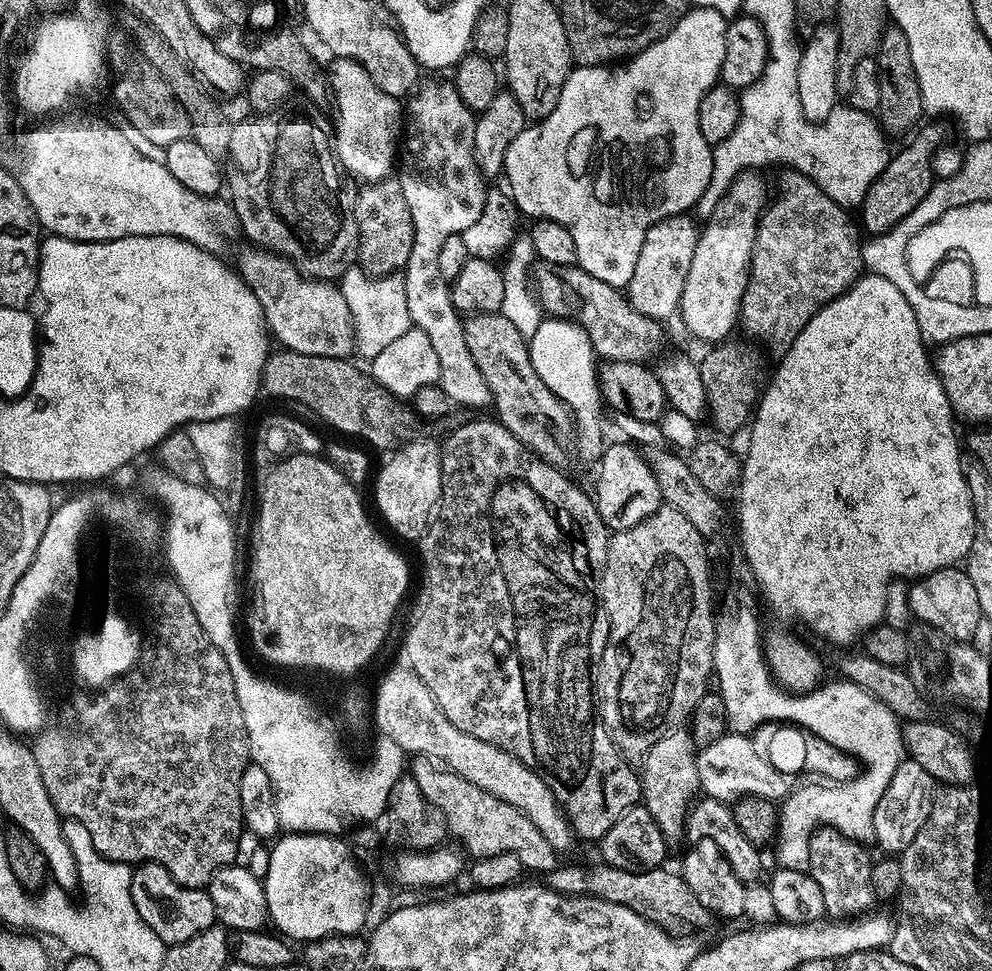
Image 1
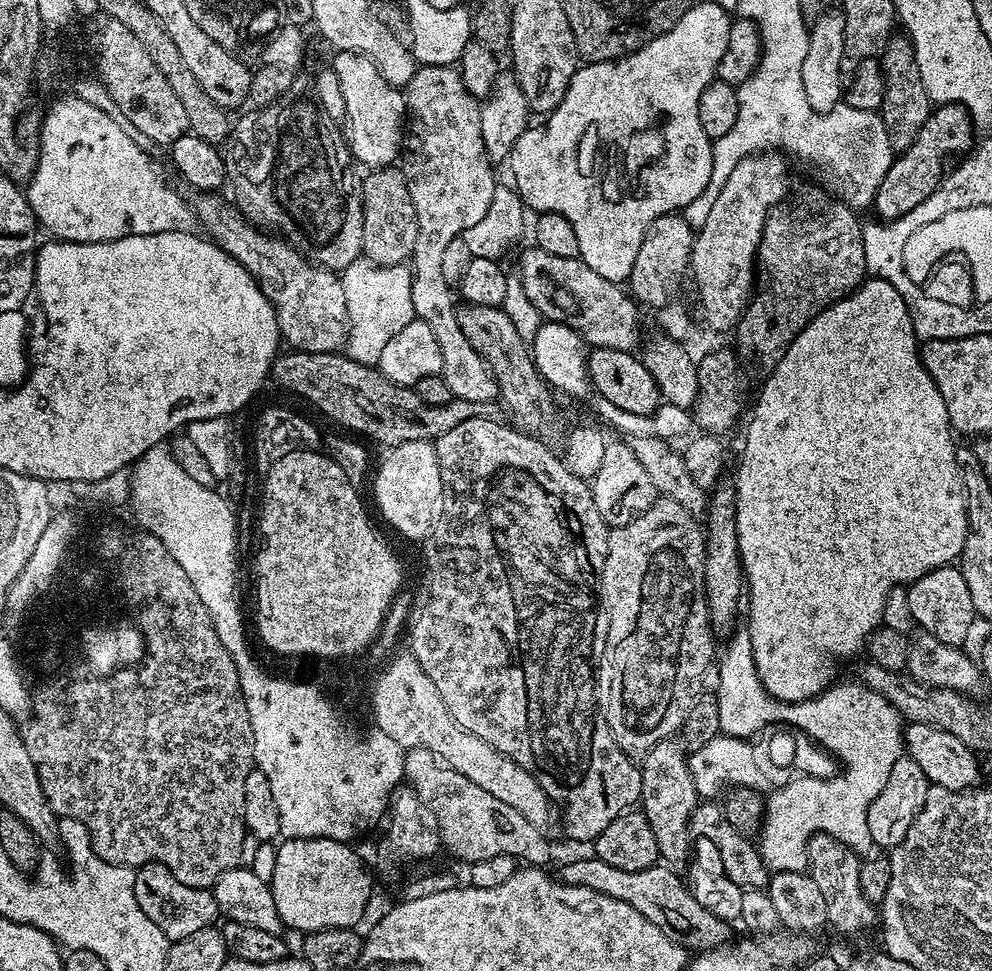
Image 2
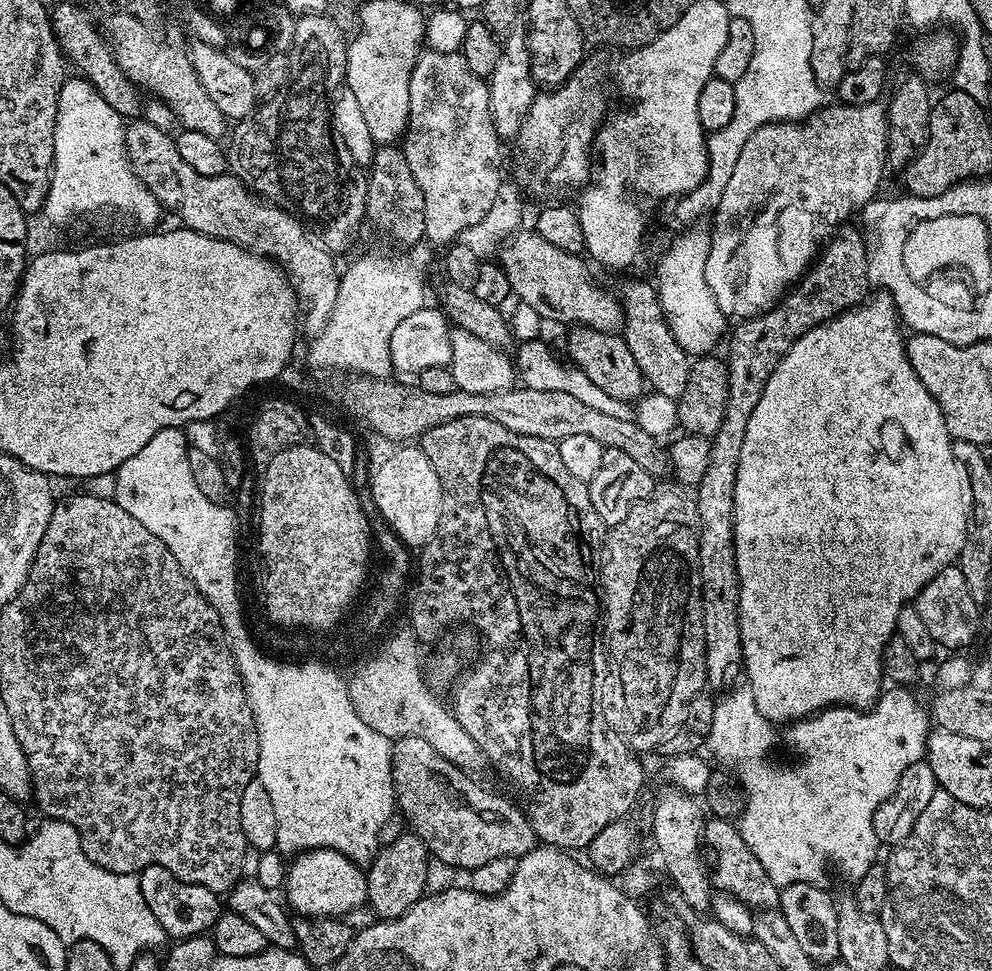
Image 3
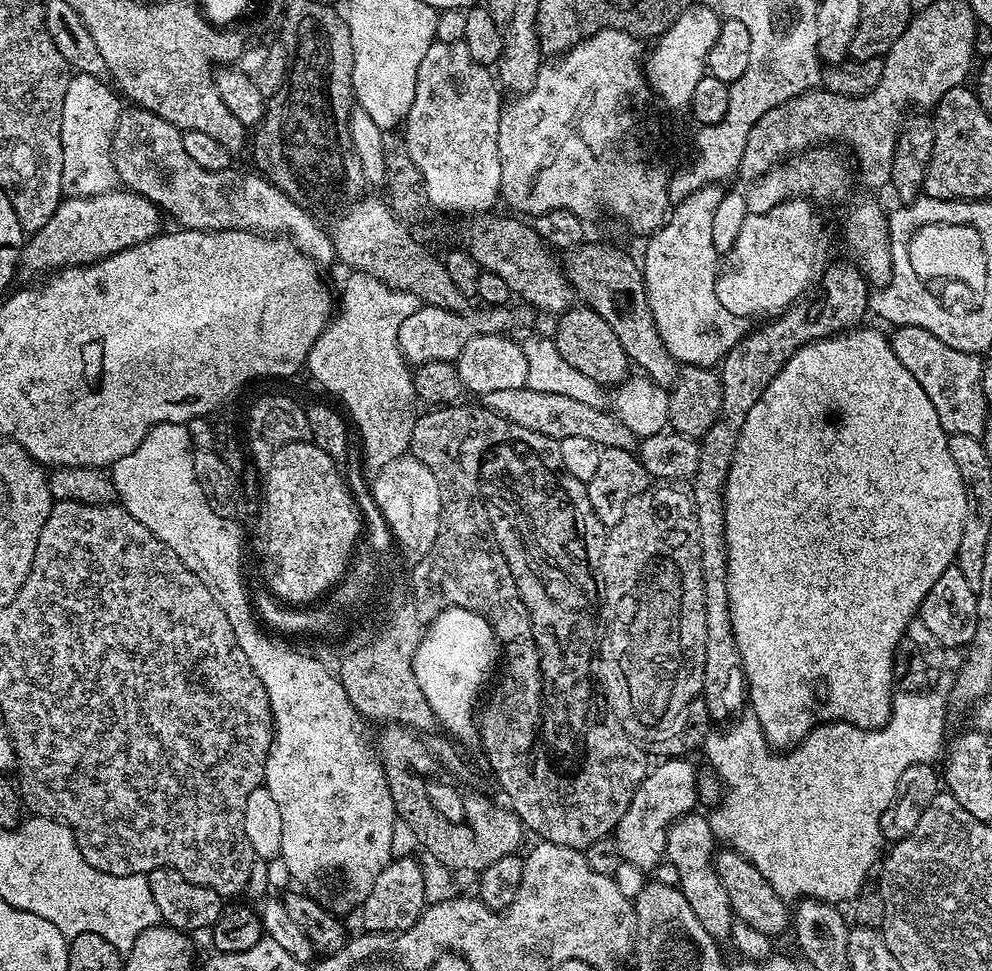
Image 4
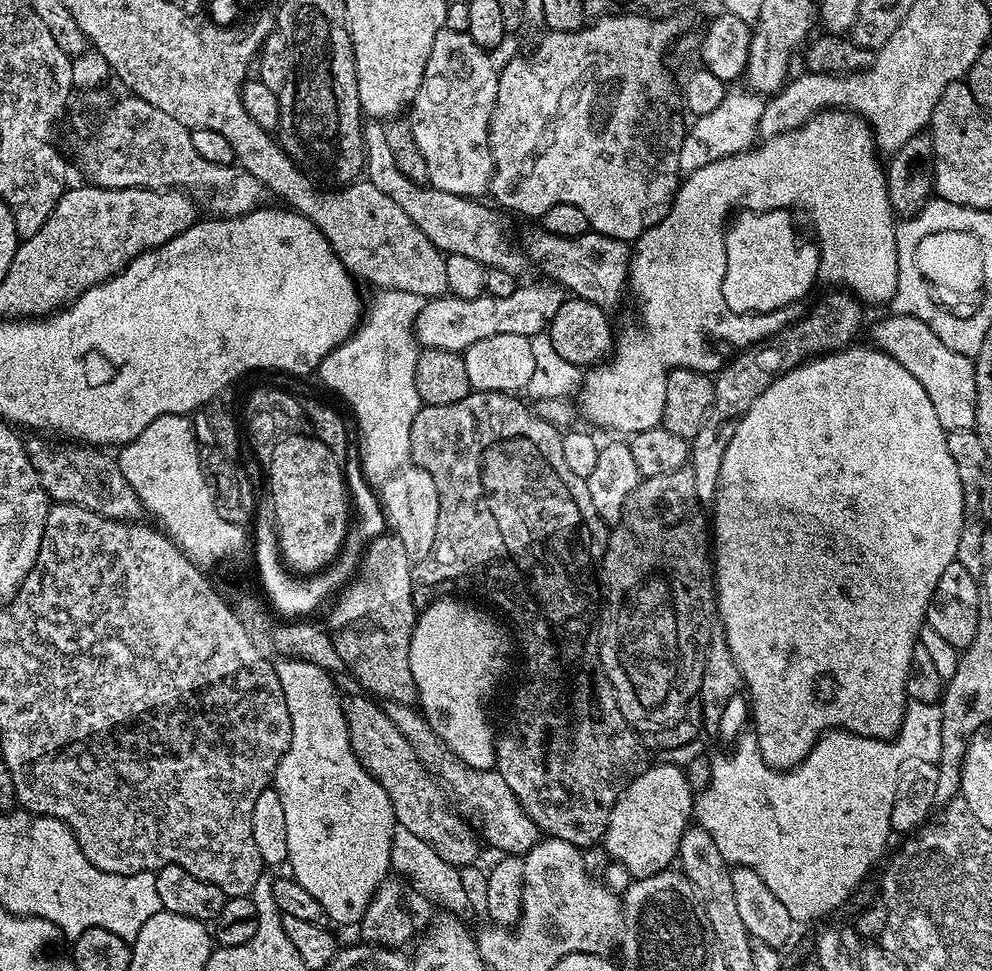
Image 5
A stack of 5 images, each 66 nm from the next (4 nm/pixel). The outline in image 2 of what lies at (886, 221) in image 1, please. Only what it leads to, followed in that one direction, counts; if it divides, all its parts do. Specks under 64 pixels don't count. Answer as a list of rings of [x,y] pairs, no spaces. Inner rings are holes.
[[[941,104],[933,107],[922,130],[918,130],[918,138],[914,138],[911,146],[895,157],[896,161],[885,172],[883,169],[876,185],[874,209],[876,208],[877,214],[880,215],[877,217],[885,221],[893,220],[906,210],[914,210],[918,202],[930,198],[930,194],[934,194],[945,175],[944,159],[947,156],[963,157],[973,147],[972,136],[974,137],[972,120],[961,104]]]

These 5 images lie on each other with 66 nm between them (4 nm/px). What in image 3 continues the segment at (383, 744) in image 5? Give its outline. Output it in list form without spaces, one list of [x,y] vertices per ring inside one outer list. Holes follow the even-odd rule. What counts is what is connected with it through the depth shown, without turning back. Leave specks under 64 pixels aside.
[[[402,736],[392,746],[392,781],[396,787],[396,807],[399,815],[408,819],[407,826],[427,845],[429,853],[436,856],[444,864],[452,868],[471,870],[478,866],[486,866],[486,862],[494,862],[494,858],[503,856],[524,856],[532,848],[537,847],[538,839],[531,828],[531,822],[523,811],[520,812],[508,800],[503,800],[496,792],[483,788],[471,780],[469,773],[456,768],[426,738],[410,738]]]

